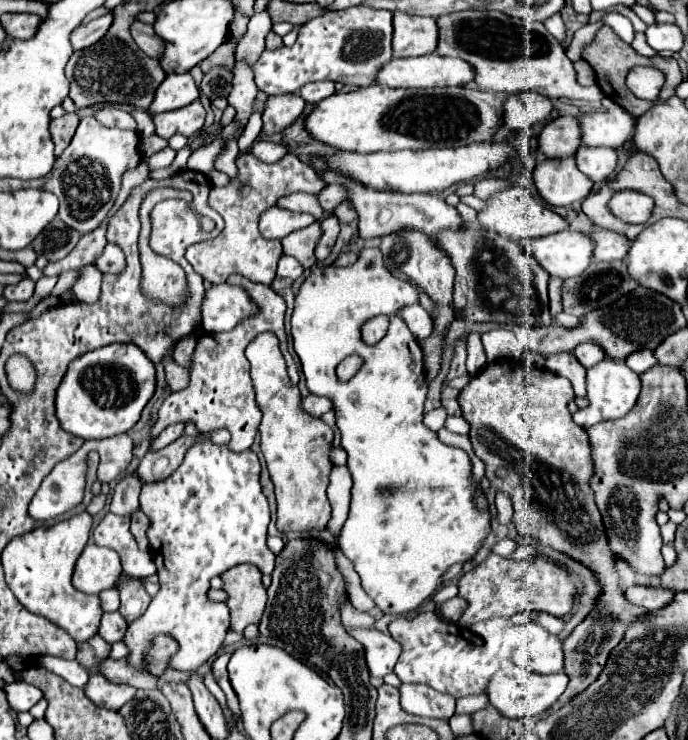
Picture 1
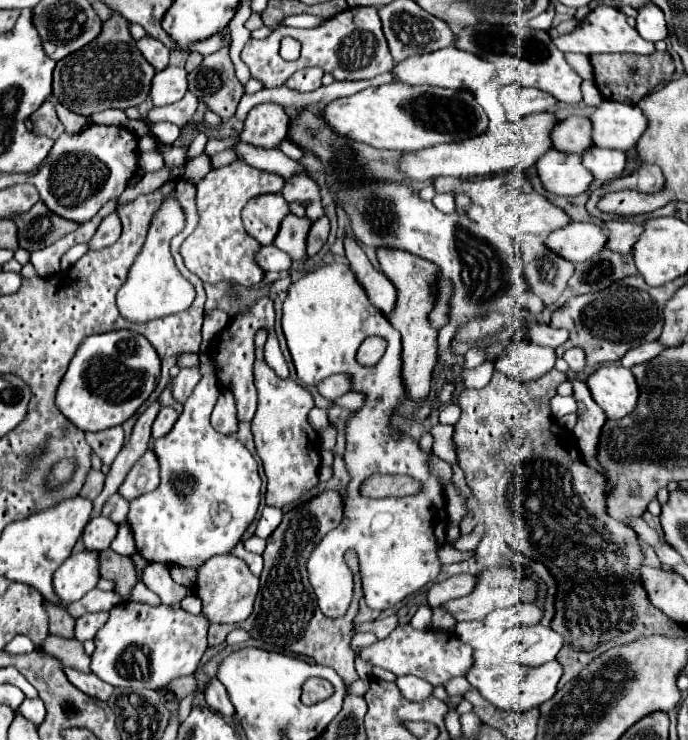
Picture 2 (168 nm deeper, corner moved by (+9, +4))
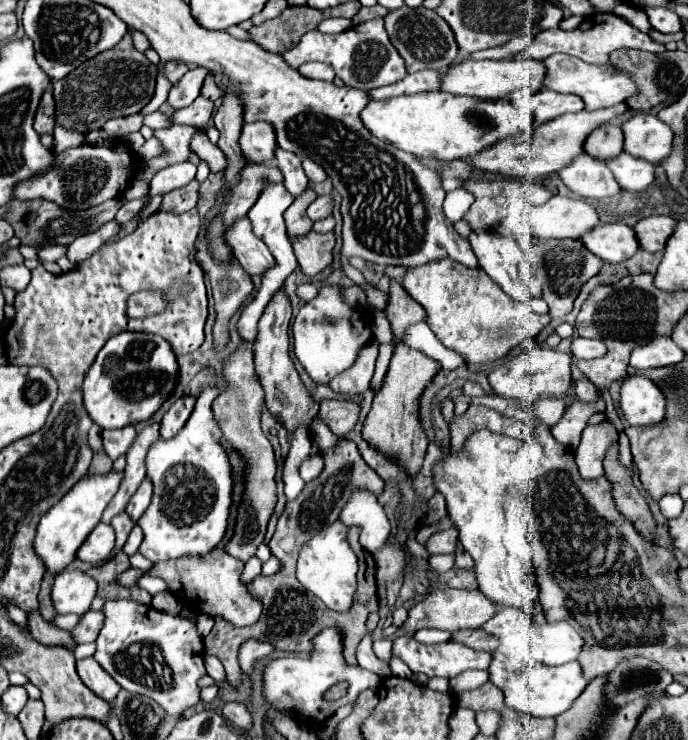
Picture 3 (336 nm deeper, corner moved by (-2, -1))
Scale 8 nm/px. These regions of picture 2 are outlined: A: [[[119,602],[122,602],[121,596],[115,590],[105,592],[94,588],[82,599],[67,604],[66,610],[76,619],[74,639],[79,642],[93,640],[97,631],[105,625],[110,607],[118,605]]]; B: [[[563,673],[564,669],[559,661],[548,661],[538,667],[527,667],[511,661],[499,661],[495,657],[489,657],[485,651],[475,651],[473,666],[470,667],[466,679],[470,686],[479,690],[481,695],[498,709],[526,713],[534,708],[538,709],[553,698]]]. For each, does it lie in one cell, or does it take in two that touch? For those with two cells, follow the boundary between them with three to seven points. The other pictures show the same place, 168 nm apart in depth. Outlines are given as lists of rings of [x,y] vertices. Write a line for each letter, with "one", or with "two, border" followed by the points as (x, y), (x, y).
A: two, border (107, 611), (85, 612), (76, 620)
B: one

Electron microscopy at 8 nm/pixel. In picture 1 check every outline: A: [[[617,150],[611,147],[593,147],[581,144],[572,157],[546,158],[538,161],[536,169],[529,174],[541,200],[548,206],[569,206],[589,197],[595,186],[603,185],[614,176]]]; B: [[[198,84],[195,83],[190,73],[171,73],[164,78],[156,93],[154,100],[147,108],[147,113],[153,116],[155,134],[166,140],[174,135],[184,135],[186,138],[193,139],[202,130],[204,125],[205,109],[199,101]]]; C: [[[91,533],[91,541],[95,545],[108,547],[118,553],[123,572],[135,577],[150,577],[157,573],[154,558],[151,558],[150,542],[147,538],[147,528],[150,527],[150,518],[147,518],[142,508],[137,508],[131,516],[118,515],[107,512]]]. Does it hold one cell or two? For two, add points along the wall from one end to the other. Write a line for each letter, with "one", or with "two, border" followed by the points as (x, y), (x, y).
A: two, border (573, 156), (576, 167), (595, 185)
B: two, border (198, 100), (193, 100), (179, 108), (160, 112), (153, 116)
C: two, border (131, 516), (129, 531), (137, 546), (141, 550), (149, 552)

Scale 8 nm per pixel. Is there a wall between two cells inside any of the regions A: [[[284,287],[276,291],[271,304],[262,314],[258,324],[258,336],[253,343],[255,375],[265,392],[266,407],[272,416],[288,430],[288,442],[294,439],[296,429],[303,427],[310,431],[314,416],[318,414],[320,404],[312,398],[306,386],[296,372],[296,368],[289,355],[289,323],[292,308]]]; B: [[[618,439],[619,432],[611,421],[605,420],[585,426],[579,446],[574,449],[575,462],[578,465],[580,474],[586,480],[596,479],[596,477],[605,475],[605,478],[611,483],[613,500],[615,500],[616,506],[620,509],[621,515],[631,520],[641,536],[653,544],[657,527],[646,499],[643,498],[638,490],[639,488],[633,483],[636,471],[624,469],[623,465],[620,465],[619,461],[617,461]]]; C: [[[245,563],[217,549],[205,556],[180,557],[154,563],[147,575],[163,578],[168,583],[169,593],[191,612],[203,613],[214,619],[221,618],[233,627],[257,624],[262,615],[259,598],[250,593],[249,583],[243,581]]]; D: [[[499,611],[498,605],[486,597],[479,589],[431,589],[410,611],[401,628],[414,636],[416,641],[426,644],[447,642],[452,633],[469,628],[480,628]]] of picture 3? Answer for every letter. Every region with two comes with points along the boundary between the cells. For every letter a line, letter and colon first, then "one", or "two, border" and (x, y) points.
A: one
B: two, border (616, 445), (607, 452), (603, 459), (602, 465), (605, 474)
C: one
D: two, border (451, 633), (447, 630), (422, 627), (412, 634)

